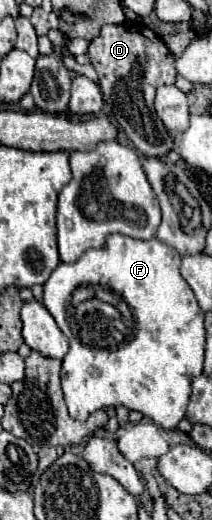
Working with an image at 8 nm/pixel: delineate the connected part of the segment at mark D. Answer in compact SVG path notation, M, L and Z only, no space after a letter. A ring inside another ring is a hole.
M124 22L118 26L102 26L98 38L90 42L90 64L98 74L98 86L108 106L108 116L118 122L124 134L132 140L136 150L148 158L162 158L170 152L170 136L162 128L154 112L154 94L162 84L174 84L176 66L174 54L166 48L162 38L144 26Z

